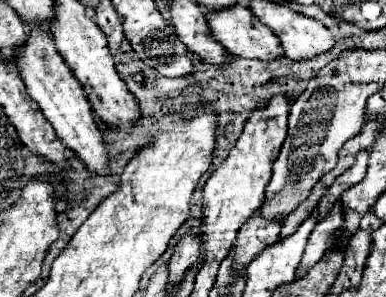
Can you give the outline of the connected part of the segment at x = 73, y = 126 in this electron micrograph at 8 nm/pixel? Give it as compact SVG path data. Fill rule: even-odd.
M28 25L28 27L30 27L28 41L16 51L16 65L26 83L28 95L40 105L44 117L52 123L64 147L74 151L90 173L110 175L108 153L104 149L104 139L102 139L102 127L94 117L78 79L56 51L54 39L40 25Z

